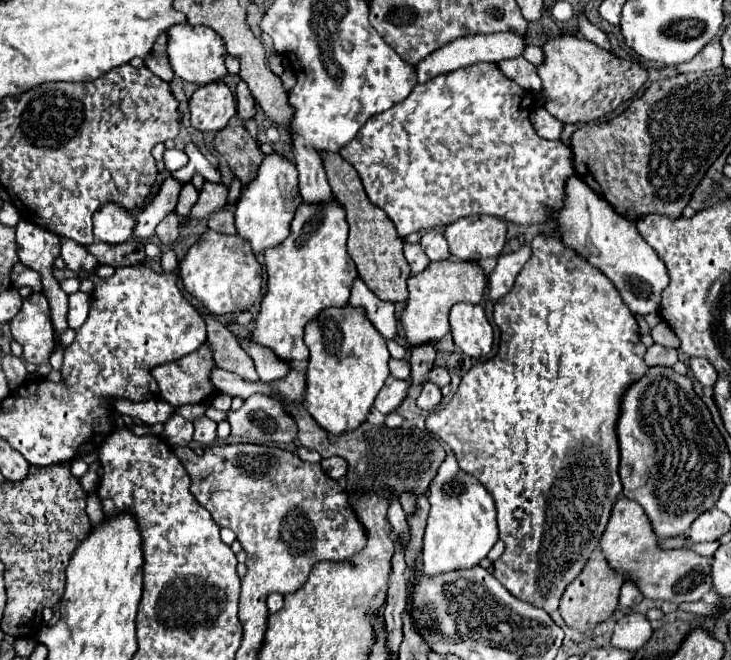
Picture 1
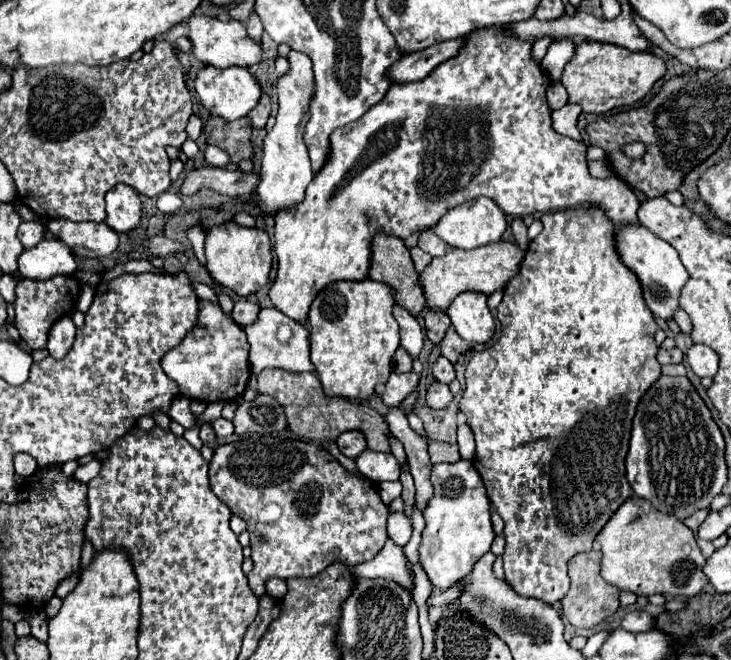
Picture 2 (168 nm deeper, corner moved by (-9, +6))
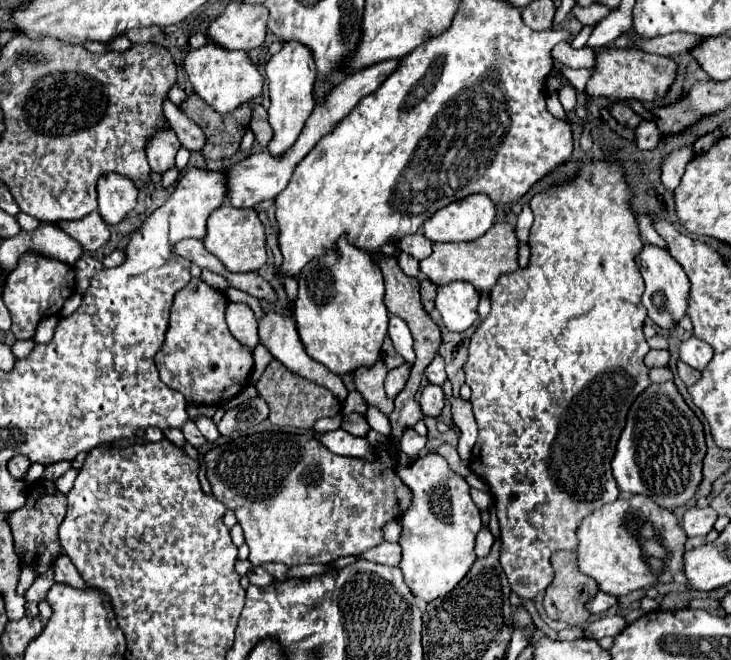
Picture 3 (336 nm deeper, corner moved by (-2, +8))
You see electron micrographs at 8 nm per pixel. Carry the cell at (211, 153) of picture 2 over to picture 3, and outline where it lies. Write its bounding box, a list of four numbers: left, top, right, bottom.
[162,97,204,151]

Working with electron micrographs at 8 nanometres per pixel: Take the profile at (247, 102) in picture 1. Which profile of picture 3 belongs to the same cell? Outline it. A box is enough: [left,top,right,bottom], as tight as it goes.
[250,105,272,149]

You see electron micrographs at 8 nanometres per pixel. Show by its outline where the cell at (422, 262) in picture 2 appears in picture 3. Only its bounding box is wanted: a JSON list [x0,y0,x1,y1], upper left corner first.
[398,253,422,277]

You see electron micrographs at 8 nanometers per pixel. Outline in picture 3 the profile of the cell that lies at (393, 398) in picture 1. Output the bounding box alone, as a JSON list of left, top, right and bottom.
[384,363,412,399]

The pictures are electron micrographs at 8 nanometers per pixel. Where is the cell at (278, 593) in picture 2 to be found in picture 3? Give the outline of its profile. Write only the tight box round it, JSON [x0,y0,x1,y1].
[248,567,274,587]

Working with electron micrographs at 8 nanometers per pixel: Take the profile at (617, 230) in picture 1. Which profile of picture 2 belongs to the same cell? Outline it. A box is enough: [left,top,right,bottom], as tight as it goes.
[615,223,689,319]

